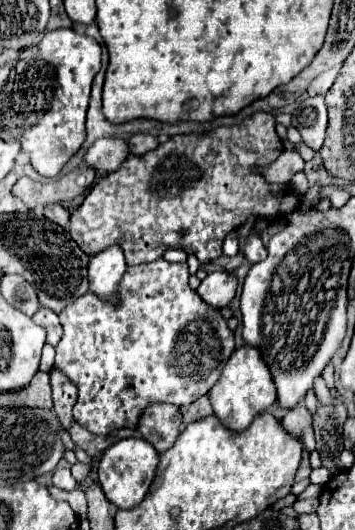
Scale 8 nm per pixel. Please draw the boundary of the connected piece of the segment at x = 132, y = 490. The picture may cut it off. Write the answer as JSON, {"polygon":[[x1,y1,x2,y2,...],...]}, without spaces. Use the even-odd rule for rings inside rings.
{"polygon":[[126,438,126,440,112,444,104,452,104,456,100,458,100,464,98,464,98,482,100,482,106,498,116,508,124,508,124,510,134,508,148,492,148,486,150,486,156,466,158,466,158,456,160,454,154,450,154,446,150,446,150,442,146,442,142,438]]}

